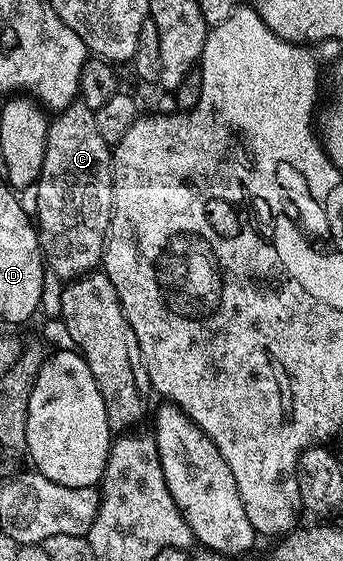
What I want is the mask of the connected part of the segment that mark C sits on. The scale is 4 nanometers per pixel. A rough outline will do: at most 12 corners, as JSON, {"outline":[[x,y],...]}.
{"outline":[[94,109],[49,121],[36,227],[62,282],[101,265],[112,148]]}

